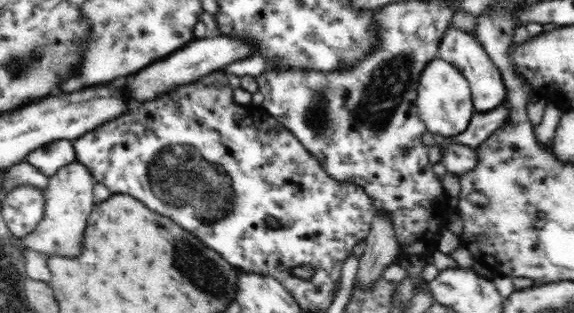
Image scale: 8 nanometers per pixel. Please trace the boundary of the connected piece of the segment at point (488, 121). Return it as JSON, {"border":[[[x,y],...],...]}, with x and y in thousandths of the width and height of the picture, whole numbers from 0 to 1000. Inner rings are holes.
{"border":[[[885,329],[871,332],[861,351],[850,351],[850,358],[828,358],[819,377],[815,409],[805,428],[768,441],[767,482],[772,492],[772,479],[791,457],[829,473],[843,447],[850,447],[864,409],[882,396],[885,371],[889,371],[889,335]]]}

